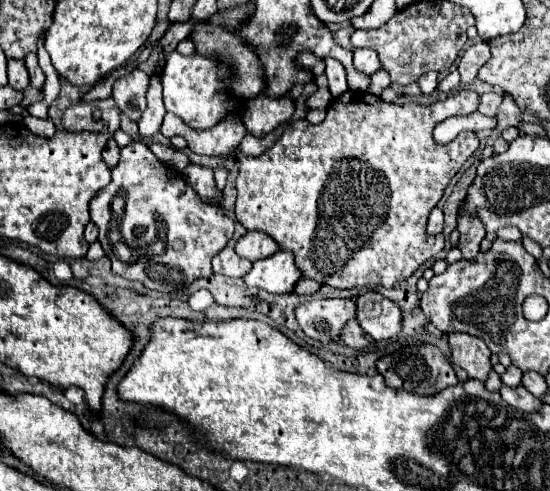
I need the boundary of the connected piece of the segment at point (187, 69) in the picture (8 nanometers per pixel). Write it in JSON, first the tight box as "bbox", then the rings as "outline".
{"bbox":[160,52,236,128],"outline":[[[172,52],[166,60],[166,66],[160,74],[164,86],[164,106],[168,112],[182,118],[190,128],[210,128],[214,126],[228,110],[236,110],[236,104],[226,92],[226,68],[218,58],[204,58],[200,54],[182,56]]]}

